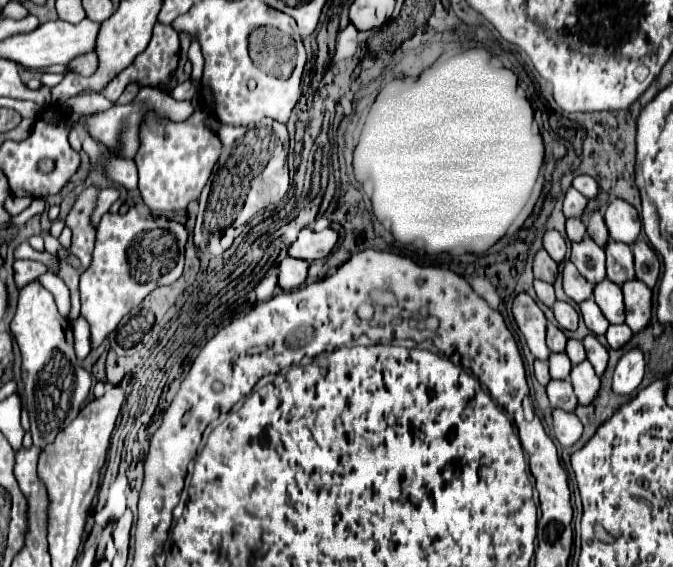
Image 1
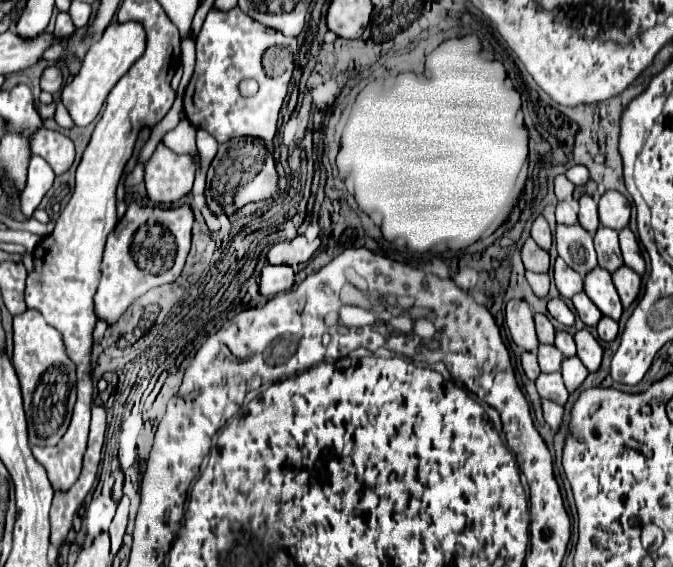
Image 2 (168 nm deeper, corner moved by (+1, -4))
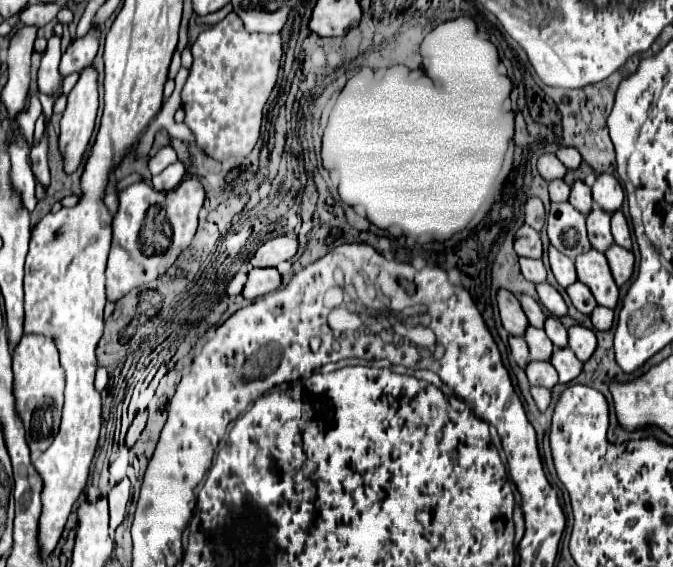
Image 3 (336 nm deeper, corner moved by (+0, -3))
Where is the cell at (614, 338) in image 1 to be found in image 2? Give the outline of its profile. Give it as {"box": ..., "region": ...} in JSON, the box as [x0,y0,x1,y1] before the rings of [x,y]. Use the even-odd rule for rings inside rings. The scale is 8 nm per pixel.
{"box":[597,316,619,342],"region":[[[603,316],[603,318],[599,320],[599,324],[597,324],[597,334],[599,334],[601,340],[611,342],[611,340],[615,340],[617,332],[619,332],[619,326],[617,326],[617,322],[611,320],[609,316]]]}

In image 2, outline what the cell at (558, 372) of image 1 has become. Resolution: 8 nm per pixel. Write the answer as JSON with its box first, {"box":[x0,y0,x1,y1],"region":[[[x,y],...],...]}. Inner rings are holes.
{"box":[537,344,563,372],"region":[[[539,344],[539,354],[537,356],[539,356],[539,368],[541,368],[541,372],[559,372],[563,354],[555,346]]]}

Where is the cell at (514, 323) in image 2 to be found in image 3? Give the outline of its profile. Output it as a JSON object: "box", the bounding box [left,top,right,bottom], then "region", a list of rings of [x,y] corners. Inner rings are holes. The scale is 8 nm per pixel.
{"box":[498,289,528,335],"region":[[[500,289],[498,291],[498,309],[500,309],[500,319],[504,329],[510,335],[524,335],[524,331],[528,329],[528,319],[526,313],[518,301],[518,297],[514,297],[510,291]]]}

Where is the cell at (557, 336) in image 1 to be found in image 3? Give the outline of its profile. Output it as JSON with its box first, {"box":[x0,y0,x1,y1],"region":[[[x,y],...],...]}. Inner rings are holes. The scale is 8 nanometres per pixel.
{"box":[520,295,546,329],"region":[[[522,295],[522,297],[520,297],[520,303],[522,303],[522,309],[524,309],[530,325],[542,329],[544,323],[546,323],[546,315],[544,315],[542,307],[540,307],[532,297],[528,297],[528,295]]]}

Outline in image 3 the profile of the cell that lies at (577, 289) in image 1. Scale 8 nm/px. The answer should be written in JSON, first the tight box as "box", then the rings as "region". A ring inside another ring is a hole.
{"box":[548,247,578,289],"region":[[[550,247],[548,257],[550,257],[550,269],[552,269],[552,273],[554,273],[560,287],[566,289],[566,287],[570,287],[572,283],[578,281],[572,259],[568,259],[566,255],[560,255],[560,251],[556,251],[554,247]]]}

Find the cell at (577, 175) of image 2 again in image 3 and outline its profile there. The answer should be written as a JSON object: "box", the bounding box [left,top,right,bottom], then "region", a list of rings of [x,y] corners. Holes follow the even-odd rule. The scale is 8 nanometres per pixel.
{"box":[556,149,582,169],"region":[[[560,149],[560,151],[556,153],[556,157],[558,157],[568,169],[580,169],[580,165],[582,165],[582,157],[580,157],[580,153],[578,153],[576,149]]]}

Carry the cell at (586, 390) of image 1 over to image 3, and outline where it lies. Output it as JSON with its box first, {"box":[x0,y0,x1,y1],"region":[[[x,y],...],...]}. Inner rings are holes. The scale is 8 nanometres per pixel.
{"box":[550,347,584,383],"region":[[[570,347],[554,349],[550,363],[556,367],[556,371],[560,375],[560,383],[574,381],[582,373],[582,367],[584,367],[582,361],[578,361],[578,357],[574,355],[574,351]]]}

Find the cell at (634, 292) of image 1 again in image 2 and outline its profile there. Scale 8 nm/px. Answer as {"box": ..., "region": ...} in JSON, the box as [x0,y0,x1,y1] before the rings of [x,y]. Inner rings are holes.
{"box":[613,264,641,308],"region":[[[623,264],[623,266],[619,266],[619,268],[613,272],[613,284],[615,284],[615,288],[617,288],[619,296],[621,296],[623,306],[627,308],[627,306],[637,298],[637,294],[639,294],[641,276],[639,276],[635,270],[631,270],[631,268],[627,268],[627,266]]]}

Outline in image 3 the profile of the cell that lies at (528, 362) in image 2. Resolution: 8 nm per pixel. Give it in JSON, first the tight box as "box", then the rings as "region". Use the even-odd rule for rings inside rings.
{"box":[510,337,530,369],"region":[[[510,337],[510,351],[512,351],[512,357],[518,363],[518,367],[526,369],[530,363],[530,351],[528,351],[526,341],[522,337]]]}

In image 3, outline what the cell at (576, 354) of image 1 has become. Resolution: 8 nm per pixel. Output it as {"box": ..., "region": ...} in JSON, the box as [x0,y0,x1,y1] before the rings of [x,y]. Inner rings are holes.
{"box":[544,317,568,349],"region":[[[556,317],[546,319],[544,331],[546,331],[546,335],[550,337],[550,341],[554,343],[554,347],[558,347],[558,349],[568,347],[568,331],[566,331],[566,327],[564,327]]]}

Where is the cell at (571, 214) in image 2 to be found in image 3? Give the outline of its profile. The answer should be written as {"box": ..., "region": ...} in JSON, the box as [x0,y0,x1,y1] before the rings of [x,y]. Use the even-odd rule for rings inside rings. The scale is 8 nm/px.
{"box":[548,181,570,203],"region":[[[550,181],[548,183],[550,189],[550,199],[552,203],[566,203],[570,199],[570,187],[566,185],[566,181]]]}

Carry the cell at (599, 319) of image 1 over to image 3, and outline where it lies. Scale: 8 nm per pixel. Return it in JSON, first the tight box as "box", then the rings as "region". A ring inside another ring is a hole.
{"box":[566,281,598,315],"region":[[[576,281],[572,287],[568,287],[566,293],[568,293],[572,305],[574,305],[580,313],[584,313],[584,315],[590,315],[590,313],[594,311],[594,307],[598,305],[596,299],[594,299],[594,295],[590,293],[590,289],[588,289],[584,283],[580,283],[580,281]]]}

